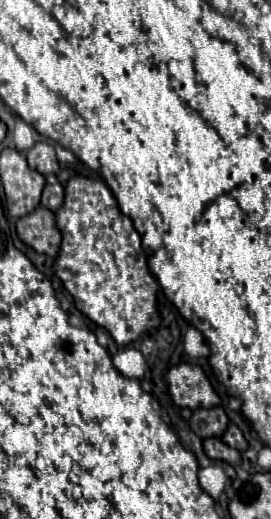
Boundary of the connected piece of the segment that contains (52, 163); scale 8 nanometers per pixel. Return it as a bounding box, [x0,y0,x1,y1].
[27,142,59,176]

